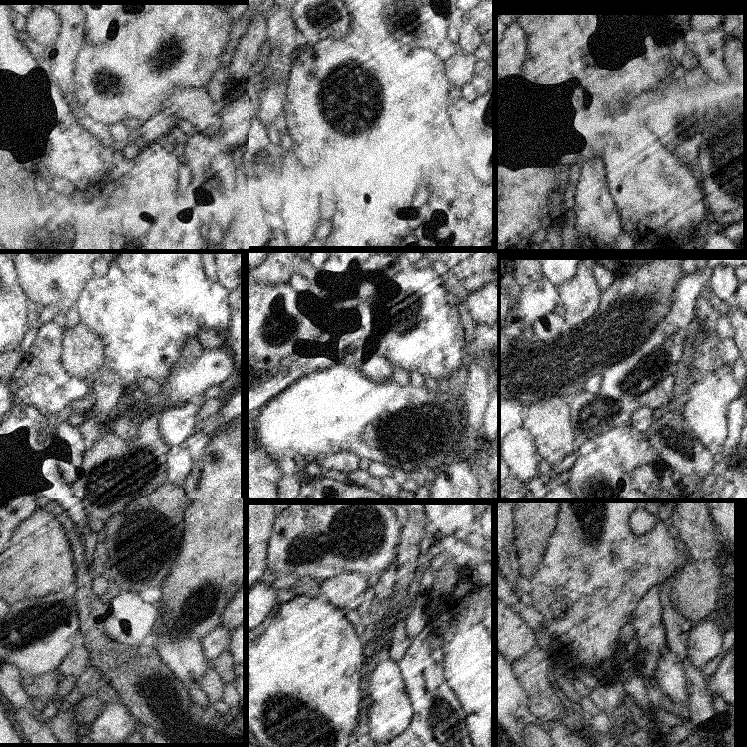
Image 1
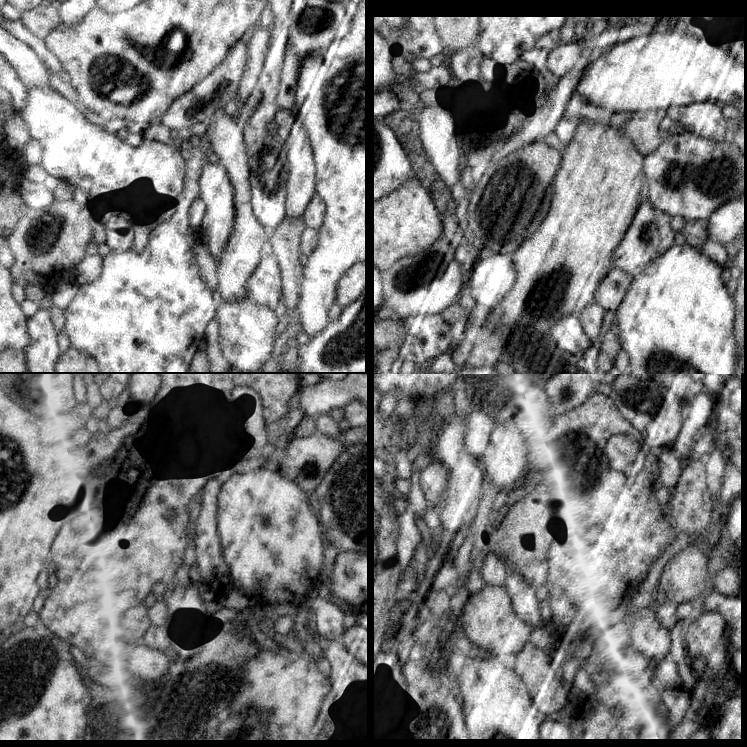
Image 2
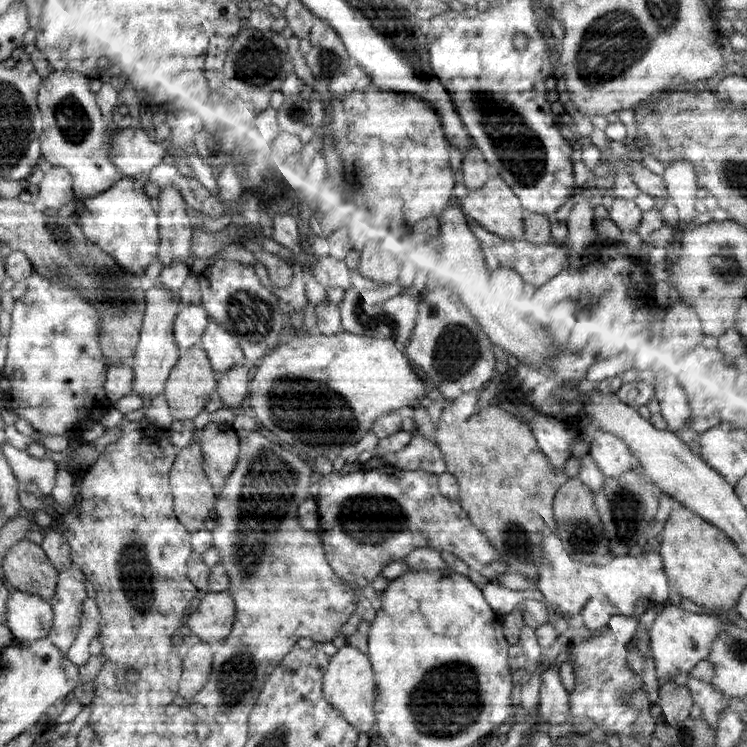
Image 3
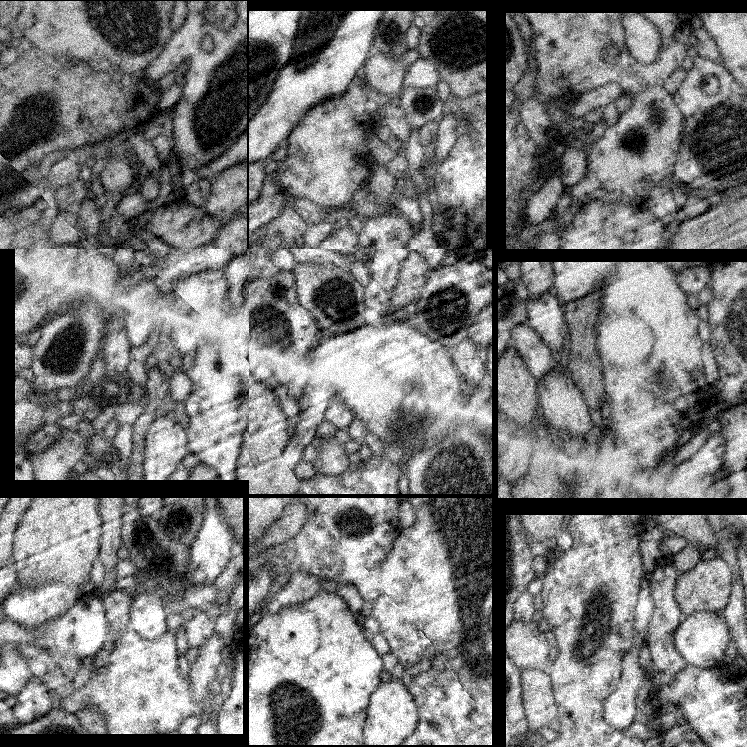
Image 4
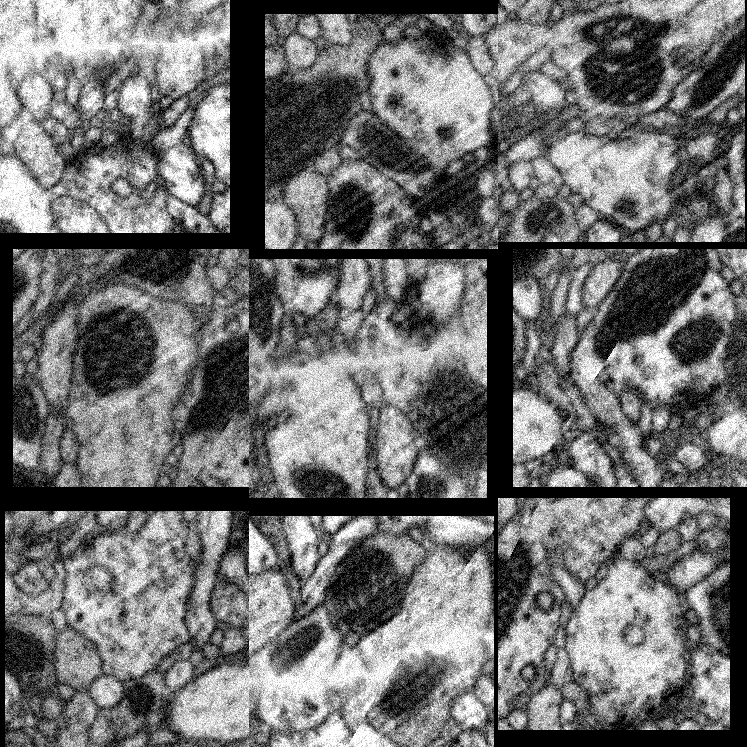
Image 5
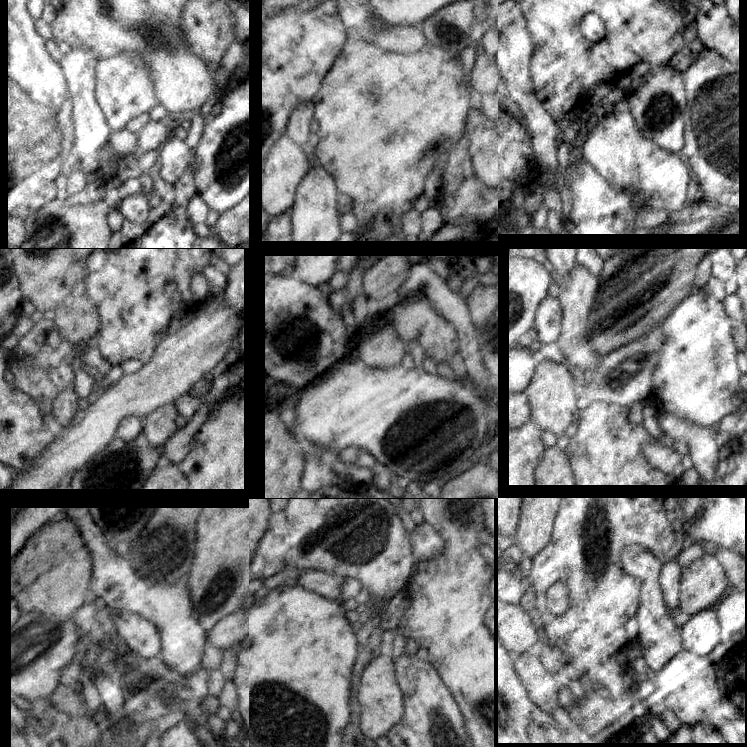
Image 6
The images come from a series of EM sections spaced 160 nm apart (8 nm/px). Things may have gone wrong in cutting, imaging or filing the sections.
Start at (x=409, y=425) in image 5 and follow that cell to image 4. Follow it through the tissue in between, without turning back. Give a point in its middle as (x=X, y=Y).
(x=394, y=714)

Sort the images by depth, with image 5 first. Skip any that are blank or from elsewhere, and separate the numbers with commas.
5, 2, 1, 6, 3, 4

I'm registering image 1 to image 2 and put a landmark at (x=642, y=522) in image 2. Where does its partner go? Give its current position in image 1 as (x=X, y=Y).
(x=645, y=541)

